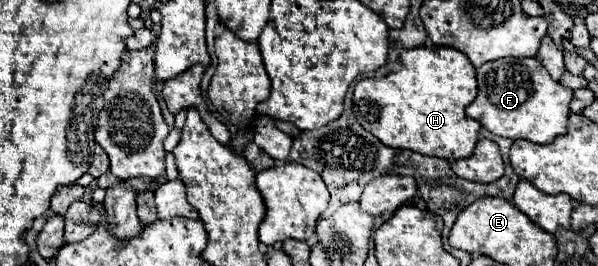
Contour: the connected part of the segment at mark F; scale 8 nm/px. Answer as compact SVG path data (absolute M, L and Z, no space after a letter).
M501 58L487 62L479 68L477 80L477 98L465 112L489 132L511 140L523 138L535 144L549 144L555 136L567 132L573 90L551 80L549 72L537 58Z

